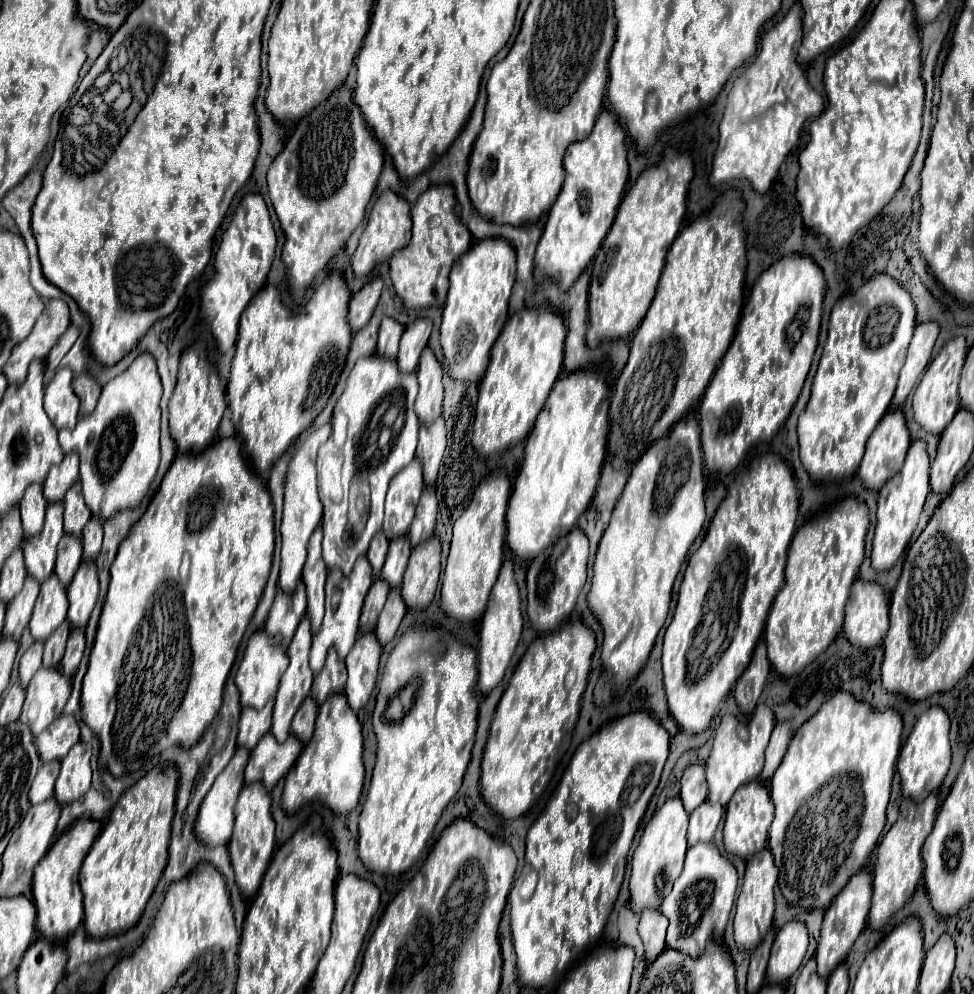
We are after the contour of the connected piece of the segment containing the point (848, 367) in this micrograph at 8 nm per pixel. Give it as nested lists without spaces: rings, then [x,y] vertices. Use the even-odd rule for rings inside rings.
[[[886,273],[870,277],[856,293],[836,301],[812,395],[798,419],[800,461],[814,479],[856,473],[870,433],[890,407],[914,329],[916,309],[910,293]]]

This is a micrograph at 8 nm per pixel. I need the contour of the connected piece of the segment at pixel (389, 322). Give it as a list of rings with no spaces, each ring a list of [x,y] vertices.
[[[384,317],[382,325],[380,325],[380,333],[378,333],[376,353],[394,359],[396,353],[398,353],[398,343],[400,343],[402,333],[404,333],[404,327],[398,321],[394,321],[390,317]]]

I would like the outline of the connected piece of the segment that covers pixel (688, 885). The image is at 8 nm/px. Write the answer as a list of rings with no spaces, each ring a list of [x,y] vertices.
[[[700,843],[690,847],[686,851],[686,861],[680,877],[676,879],[670,895],[664,897],[660,905],[660,911],[670,919],[666,947],[688,953],[690,957],[700,957],[710,937],[722,939],[726,921],[736,901],[736,889],[738,889],[736,867],[724,855],[720,855],[714,843]]]

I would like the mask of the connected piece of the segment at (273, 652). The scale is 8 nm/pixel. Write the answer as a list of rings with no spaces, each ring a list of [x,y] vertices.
[[[258,629],[250,639],[248,639],[248,647],[244,651],[244,657],[240,661],[238,673],[236,673],[236,687],[240,691],[240,705],[242,707],[254,707],[260,709],[266,705],[266,701],[270,697],[276,695],[278,691],[278,683],[282,673],[288,667],[288,657],[282,649],[282,643],[278,637],[268,637],[266,631]]]

